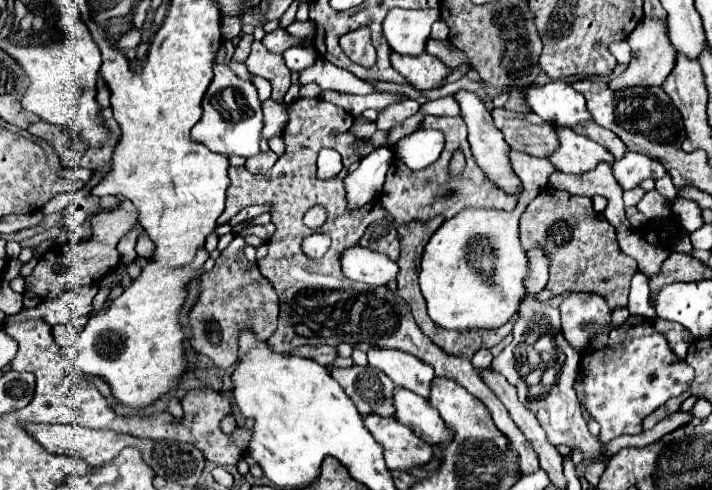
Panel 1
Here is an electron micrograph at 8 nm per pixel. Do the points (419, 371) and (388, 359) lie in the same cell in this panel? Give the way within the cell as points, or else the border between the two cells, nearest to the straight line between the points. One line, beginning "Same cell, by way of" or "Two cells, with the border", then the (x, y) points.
Same cell, by way of (403, 369)

